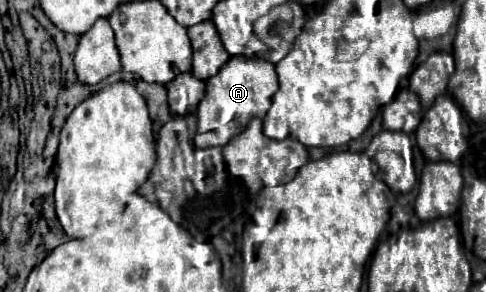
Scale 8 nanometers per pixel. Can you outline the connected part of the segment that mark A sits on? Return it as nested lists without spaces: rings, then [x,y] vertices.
[[[234,56],[220,68],[220,74],[212,76],[206,82],[206,96],[200,100],[196,112],[198,120],[198,134],[194,136],[196,148],[224,146],[240,131],[238,122],[246,124],[252,118],[264,118],[264,112],[268,112],[272,104],[272,96],[279,88],[275,65],[260,58]]]

